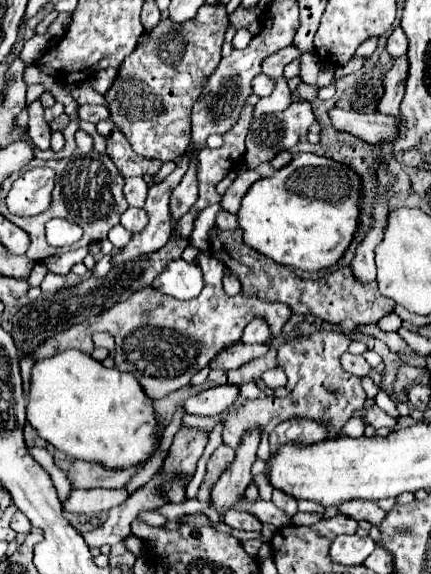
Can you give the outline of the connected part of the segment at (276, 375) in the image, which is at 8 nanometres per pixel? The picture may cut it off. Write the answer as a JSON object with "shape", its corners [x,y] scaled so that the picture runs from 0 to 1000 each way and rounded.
{"shape":[[[647,639],[610,650],[610,664],[615,664],[615,671],[624,678],[647,678],[647,674],[661,674],[666,671],[666,657],[661,657],[661,650]]]}

